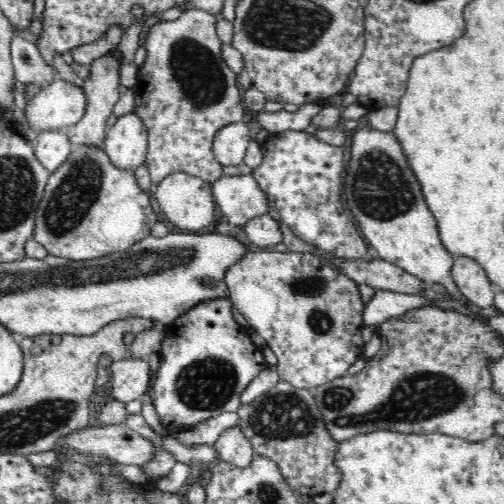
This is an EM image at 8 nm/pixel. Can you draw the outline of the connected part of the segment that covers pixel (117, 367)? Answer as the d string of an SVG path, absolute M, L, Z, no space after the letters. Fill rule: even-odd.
M126 355L107 366L111 374L111 396L118 402L128 404L132 400L140 399L149 388L149 366L146 359Z

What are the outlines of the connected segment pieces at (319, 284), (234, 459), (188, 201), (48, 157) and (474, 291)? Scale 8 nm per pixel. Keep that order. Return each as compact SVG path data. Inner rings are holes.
M246 247L241 257L236 259L233 263L230 263L223 270L223 284L226 284L227 296L231 301L231 305L246 319L249 328L256 330L266 341L267 346L276 354L280 380L292 384L294 388L310 389L314 386L318 386L318 384L326 384L326 382L332 380L332 378L342 379L347 374L347 371L350 370L352 364L354 364L362 354L362 348L365 345L362 339L365 304L362 301L362 296L358 289L359 284L351 278L348 278L343 272L338 273L338 271L334 271L326 262L322 261L322 259L310 256L309 254L302 254L301 252L278 252L272 247L271 251L264 251L264 247L262 247L261 250L254 250L254 252Z
M238 424L226 428L213 446L217 449L221 460L236 465L247 465L254 454L250 442L245 438Z
M170 171L159 180L156 202L160 204L168 224L181 232L202 234L208 232L208 230L202 230L203 227L208 226L212 232L220 222L211 183L192 174L186 174L185 171Z
M65 130L38 132L35 153L48 174L67 158L67 155L70 154L71 144Z
M454 256L450 277L467 300L481 309L494 307L494 291L485 270L471 258Z

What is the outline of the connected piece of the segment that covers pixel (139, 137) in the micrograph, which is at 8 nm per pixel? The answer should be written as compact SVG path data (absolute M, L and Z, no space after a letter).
M136 113L120 116L118 122L103 134L103 148L110 161L120 167L136 170L146 162L147 128Z

